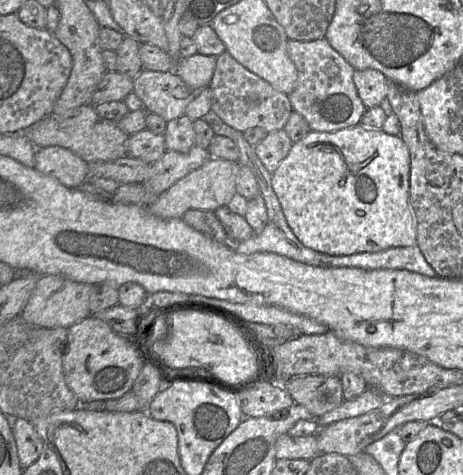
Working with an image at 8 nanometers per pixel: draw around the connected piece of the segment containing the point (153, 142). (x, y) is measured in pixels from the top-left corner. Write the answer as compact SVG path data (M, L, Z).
M144 129L128 137L125 148L127 155L146 163L157 161L167 150L163 135Z

